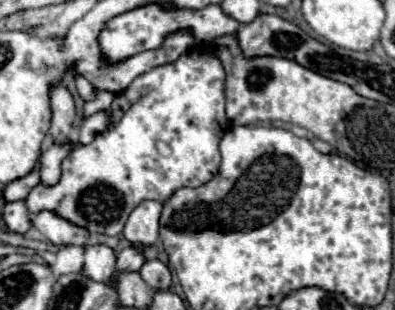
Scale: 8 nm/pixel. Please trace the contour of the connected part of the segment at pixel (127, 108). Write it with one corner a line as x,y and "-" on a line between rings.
196,51
196,53
184,53
182,57
178,57
174,63
166,63
166,65
160,65
160,67
154,67
150,73
144,73
144,75
138,75
130,85
128,89
124,89
122,93
118,93
112,101
112,105
106,109
110,113
110,125
106,129
106,133
100,133
92,143
88,145
82,145
82,147
76,147
72,149
66,159
62,161
62,179
54,185
54,187
44,187
44,185
38,185
30,191
30,195
26,197
26,207
28,207
28,213
40,213
44,209
48,211
54,211
56,215
68,219
70,223
74,225
80,225
84,229
88,229
90,233
104,233
104,235
118,235
122,233
124,229
124,223
128,219
128,215
132,213
132,209
144,201
144,199
154,199
154,201
160,201
164,203
176,189
180,187
198,187
198,185
204,185
206,181
210,181
210,177
214,177
218,173
218,167
220,167
220,151
218,151
218,143
220,143
220,137
222,137
222,113
224,113
224,67
222,63
218,61
216,55
212,55
210,51

